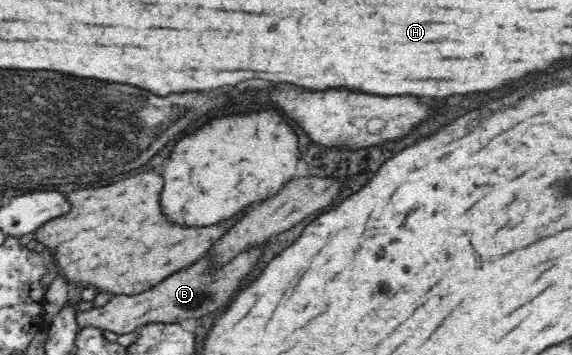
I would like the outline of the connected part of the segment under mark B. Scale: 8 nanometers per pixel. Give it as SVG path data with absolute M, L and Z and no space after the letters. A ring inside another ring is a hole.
M264 245L252 247L235 256L215 273L208 269L208 259L204 256L187 268L174 272L152 288L140 292L140 294L112 296L109 302L102 307L77 311L74 315L76 315L78 332L86 327L94 327L100 330L109 330L120 336L134 332L146 324L178 324L182 320L186 320L186 318L199 320L202 316L206 316L206 314L210 314L214 310L226 308L230 304L230 300L234 298L234 294L238 292L238 288L242 286L242 280L258 264L258 260L262 256L262 250L264 250Z

